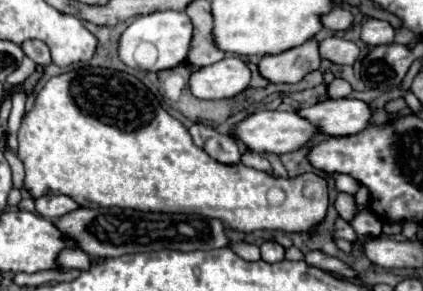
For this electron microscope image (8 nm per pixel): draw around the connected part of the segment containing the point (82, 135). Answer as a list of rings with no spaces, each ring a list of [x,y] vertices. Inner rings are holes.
[[[85,67],[85,69],[77,69],[71,73],[63,73],[57,75],[53,79],[47,81],[47,85],[39,91],[33,109],[25,115],[25,119],[21,121],[19,127],[19,159],[25,165],[25,189],[31,193],[33,199],[41,197],[41,195],[69,195],[71,199],[75,199],[81,207],[131,207],[135,211],[163,211],[163,213],[175,213],[175,211],[195,211],[197,215],[207,215],[211,219],[219,219],[221,223],[227,223],[231,229],[235,231],[243,231],[243,233],[253,233],[253,231],[283,231],[283,233],[309,233],[313,227],[321,225],[327,217],[327,209],[329,209],[329,187],[323,175],[317,173],[303,173],[299,177],[273,177],[265,171],[255,171],[253,167],[247,167],[243,163],[235,163],[235,167],[227,165],[227,163],[215,163],[215,159],[211,159],[203,149],[195,147],[191,135],[187,133],[187,129],[175,119],[171,117],[159,103],[159,99],[147,91],[147,87],[133,75],[127,75],[123,71],[115,71],[115,69],[101,69],[101,67]],[[271,187],[279,187],[285,193],[285,201],[279,205],[271,205],[267,199],[267,191]]]

